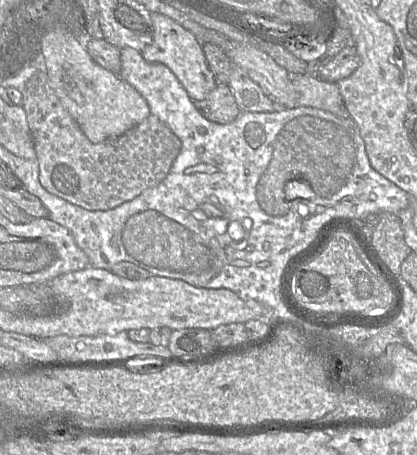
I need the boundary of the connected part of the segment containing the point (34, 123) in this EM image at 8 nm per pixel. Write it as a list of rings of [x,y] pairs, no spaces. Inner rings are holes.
[[[47,70],[38,71],[29,79],[23,93],[22,106],[26,111],[35,143],[40,168],[40,183],[51,194],[87,210],[113,209],[134,199],[145,190],[157,186],[166,178],[181,150],[181,140],[167,125],[152,114],[120,136],[109,138],[101,143],[92,143],[62,105],[51,87]]]

